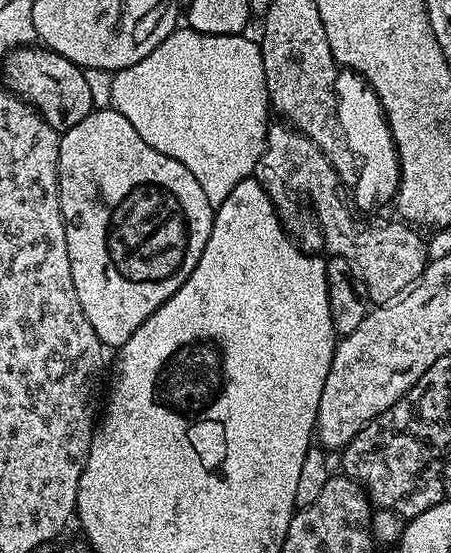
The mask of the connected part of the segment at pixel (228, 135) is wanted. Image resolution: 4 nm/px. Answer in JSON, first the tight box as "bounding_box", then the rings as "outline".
{"bounding_box":[87,28,265,208],"outline":[[[178,28],[168,34],[151,52],[147,52],[147,56],[143,56],[143,60],[139,60],[139,64],[131,64],[114,74],[107,70],[90,70],[87,74],[89,87],[93,93],[94,107],[105,108],[111,103],[112,109],[127,116],[127,120],[131,120],[131,128],[135,128],[135,132],[139,132],[139,136],[143,136],[143,140],[147,140],[147,144],[151,144],[151,148],[155,148],[155,152],[163,152],[167,156],[179,160],[179,164],[183,164],[183,168],[187,168],[187,172],[191,172],[191,176],[195,176],[195,180],[199,180],[199,188],[203,188],[203,196],[207,196],[207,200],[214,208],[221,206],[223,200],[227,200],[227,196],[231,196],[231,188],[235,188],[235,184],[250,177],[254,173],[253,169],[255,171],[258,169],[261,153],[265,150],[265,130],[263,125],[261,126],[261,90],[263,94],[263,86],[262,83],[260,86],[259,83],[253,82],[255,42],[247,37],[244,33],[209,35],[190,28]]]}

